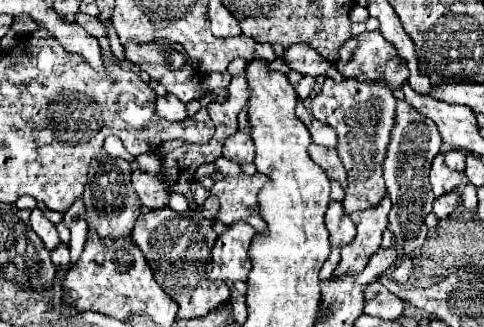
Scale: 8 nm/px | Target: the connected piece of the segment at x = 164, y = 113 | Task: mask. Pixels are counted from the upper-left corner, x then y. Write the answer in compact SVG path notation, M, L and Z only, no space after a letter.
M162 95L162 97L156 97L156 113L160 117L166 117L168 121L184 121L188 115L186 115L186 105L174 97L174 95Z

